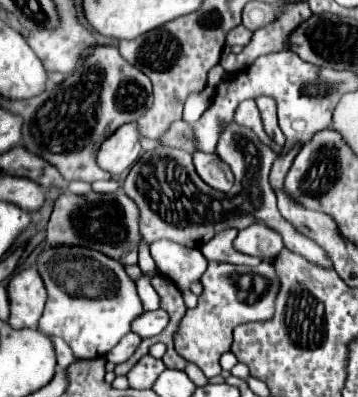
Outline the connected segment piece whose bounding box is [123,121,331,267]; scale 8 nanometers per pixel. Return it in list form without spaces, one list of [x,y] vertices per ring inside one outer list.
[[[233,121],[221,125],[217,155],[231,165],[235,175],[235,185],[229,193],[215,191],[207,183],[187,183],[187,167],[179,167],[179,151],[163,151],[163,147],[157,147],[139,157],[123,183],[123,191],[139,207],[139,229],[147,243],[169,239],[187,247],[201,247],[227,227],[245,229],[255,221],[277,231],[287,249],[317,265],[331,267],[331,261],[325,257],[323,249],[319,249],[307,237],[301,237],[301,233],[295,233],[293,225],[287,225],[277,209],[277,199],[269,185],[271,165],[279,157],[277,151],[261,143],[261,139],[249,127],[241,127]]]

